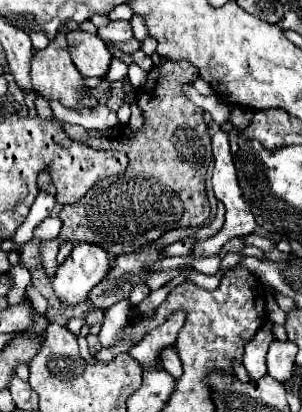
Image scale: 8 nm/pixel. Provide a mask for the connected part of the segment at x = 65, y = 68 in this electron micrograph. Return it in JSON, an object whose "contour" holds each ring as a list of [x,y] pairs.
{"contour":[[[58,31],[58,35],[50,41],[50,45],[42,51],[34,51],[32,65],[30,65],[30,77],[32,77],[32,87],[34,91],[50,101],[58,101],[68,109],[74,111],[84,111],[84,109],[94,109],[98,105],[98,99],[90,93],[90,87],[84,83],[84,77],[80,71],[76,71],[74,63],[70,61],[70,55],[66,51],[66,35]]]}

